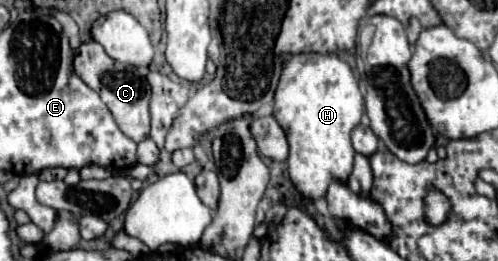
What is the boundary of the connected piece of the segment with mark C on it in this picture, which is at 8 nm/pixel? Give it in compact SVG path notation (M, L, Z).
M97 41L81 43L81 47L75 53L75 73L93 89L99 93L103 103L111 109L119 129L133 139L135 143L149 137L149 97L151 89L149 83L139 75L139 71L131 65L123 65L115 59L111 59L105 49Z

